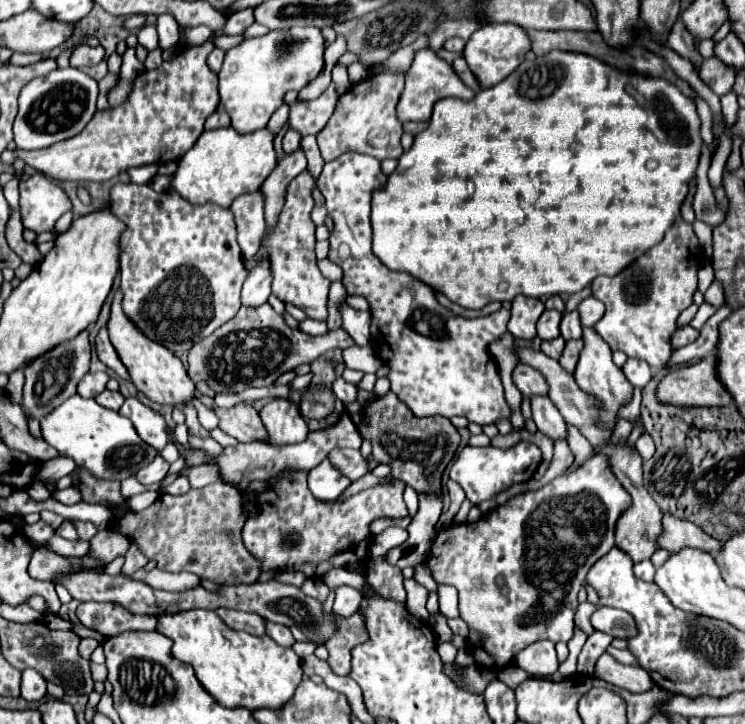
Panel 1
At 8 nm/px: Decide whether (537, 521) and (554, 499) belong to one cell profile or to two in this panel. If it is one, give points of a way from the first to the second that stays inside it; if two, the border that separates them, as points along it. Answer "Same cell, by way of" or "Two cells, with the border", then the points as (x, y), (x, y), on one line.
Same cell, by way of (549, 514)

